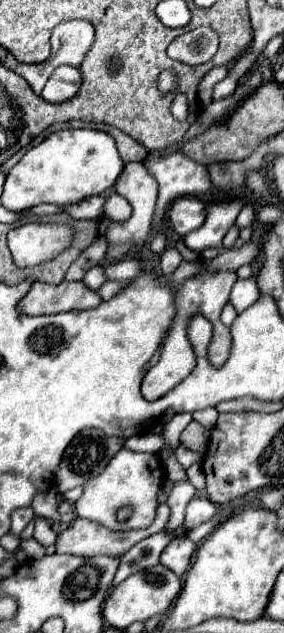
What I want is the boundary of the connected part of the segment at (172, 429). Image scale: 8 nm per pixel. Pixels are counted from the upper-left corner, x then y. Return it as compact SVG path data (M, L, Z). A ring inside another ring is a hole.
M179 413L175 415L167 425L165 425L165 435L163 439L167 441L167 449L175 449L179 445L179 435L181 431L193 421L191 413Z

